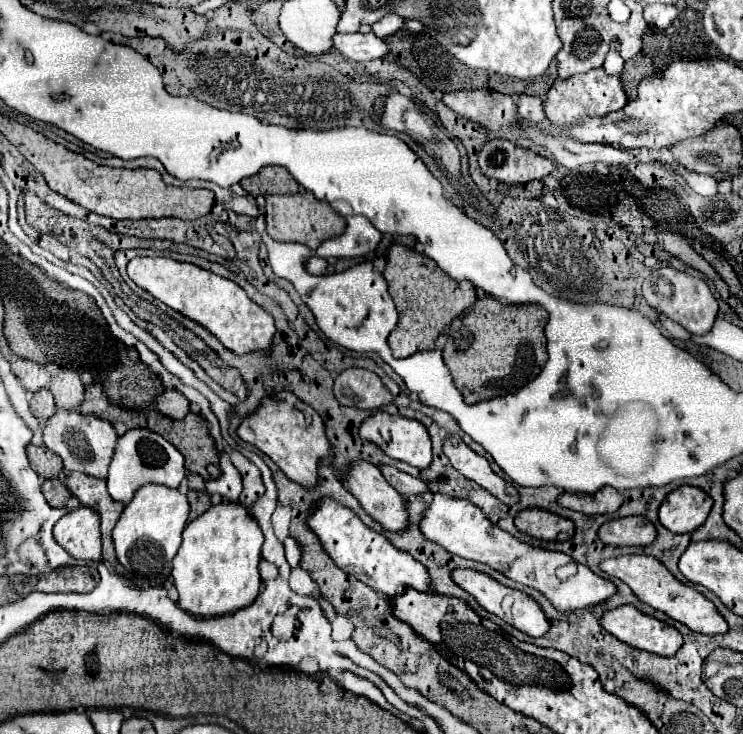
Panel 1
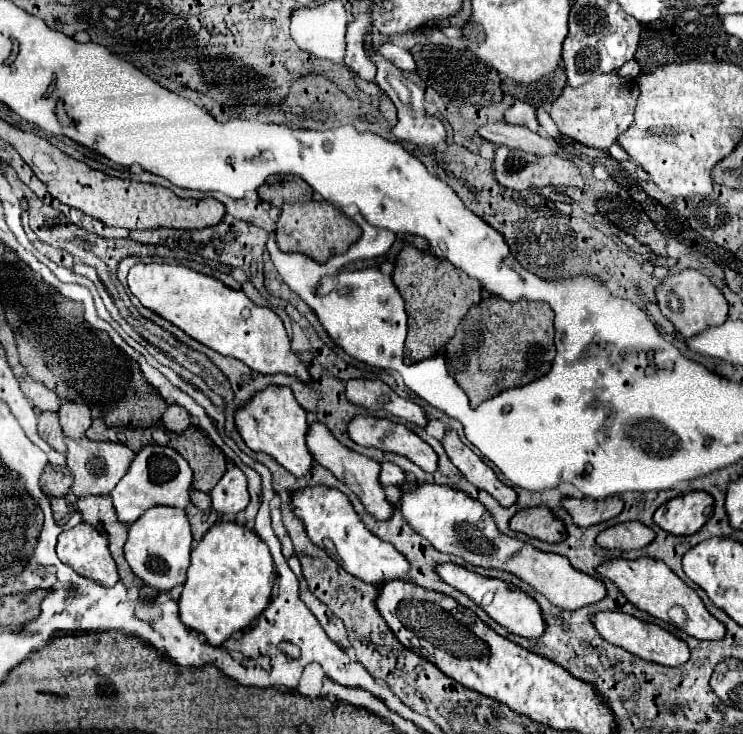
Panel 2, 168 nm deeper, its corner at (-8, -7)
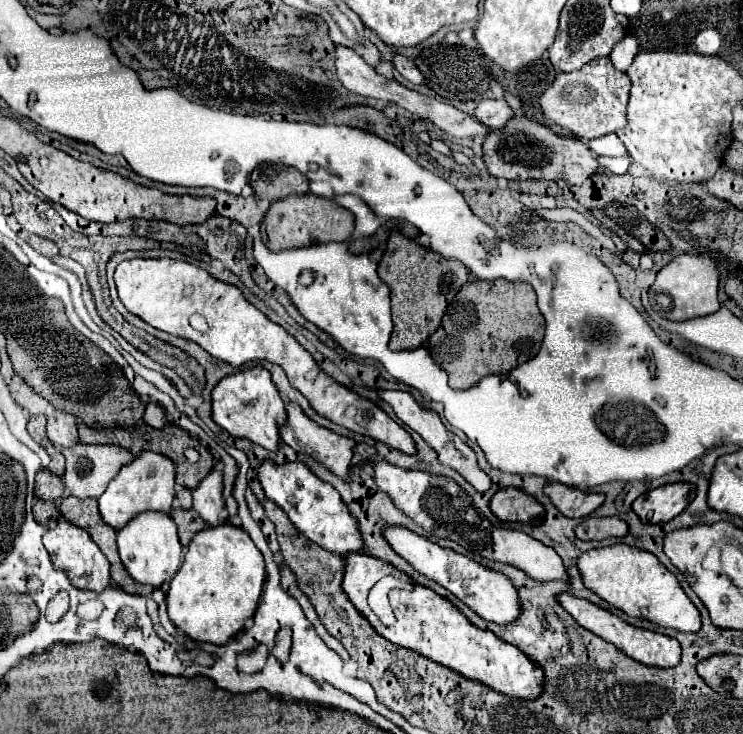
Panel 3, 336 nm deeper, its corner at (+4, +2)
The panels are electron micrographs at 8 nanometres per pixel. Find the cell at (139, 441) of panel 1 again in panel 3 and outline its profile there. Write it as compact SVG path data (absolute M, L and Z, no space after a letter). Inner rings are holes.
M144 450L140 452L132 462L124 464L120 468L120 472L110 480L106 492L98 498L100 504L100 514L104 518L106 524L110 524L112 528L124 528L124 524L128 520L132 520L138 512L144 510L162 510L162 512L170 512L172 500L176 496L176 464L162 454Z

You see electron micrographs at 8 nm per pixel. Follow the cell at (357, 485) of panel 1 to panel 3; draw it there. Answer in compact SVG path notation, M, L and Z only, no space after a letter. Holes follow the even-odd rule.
M288 404L286 412L288 412L288 420L286 420L286 426L282 426L282 430L280 430L282 442L288 444L288 446L292 446L296 452L312 456L314 460L318 460L320 464L324 464L332 474L336 474L336 476L340 476L342 480L348 482L350 480L350 462L352 462L352 456L354 456L356 442L352 438L338 436L338 434L330 432L328 428L318 426L314 420L310 420L302 412L302 408L298 404Z

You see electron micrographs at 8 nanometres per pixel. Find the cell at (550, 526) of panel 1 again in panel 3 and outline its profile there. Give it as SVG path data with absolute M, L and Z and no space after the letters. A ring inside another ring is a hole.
M504 488L496 492L490 504L492 512L502 522L524 522L524 524L540 524L542 522L542 504L534 500L534 496L518 490L518 488Z

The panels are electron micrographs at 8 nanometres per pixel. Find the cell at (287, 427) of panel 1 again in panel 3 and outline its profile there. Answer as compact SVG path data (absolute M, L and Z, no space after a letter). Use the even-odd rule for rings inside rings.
M254 366L226 376L212 390L212 420L234 438L248 438L262 448L276 452L280 448L280 428L286 424L286 406L266 368Z

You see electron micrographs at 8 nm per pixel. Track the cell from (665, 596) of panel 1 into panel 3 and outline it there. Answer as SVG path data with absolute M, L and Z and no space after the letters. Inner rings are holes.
M614 544L606 548L594 548L578 558L584 584L604 598L614 608L620 608L628 616L640 616L654 624L668 626L680 632L700 630L700 612L684 594L680 582L660 560L646 550L632 548L626 544Z

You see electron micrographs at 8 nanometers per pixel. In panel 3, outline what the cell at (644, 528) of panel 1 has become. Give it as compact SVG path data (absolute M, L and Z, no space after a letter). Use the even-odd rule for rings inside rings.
M584 518L578 528L576 536L580 540L604 540L604 538L622 538L628 534L628 524L620 518Z

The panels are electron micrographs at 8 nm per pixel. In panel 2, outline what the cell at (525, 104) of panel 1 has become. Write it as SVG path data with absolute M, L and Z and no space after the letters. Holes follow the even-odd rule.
M514 101L514 105L504 111L504 119L508 123L514 123L514 125L524 125L530 131L538 131L538 121L536 121L536 115L534 115L534 107L524 103L524 101Z

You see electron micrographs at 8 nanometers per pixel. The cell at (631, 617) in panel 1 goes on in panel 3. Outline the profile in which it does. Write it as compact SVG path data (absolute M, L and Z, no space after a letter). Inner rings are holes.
M562 592L558 596L562 608L572 614L572 618L586 630L594 632L596 636L612 642L616 648L620 648L624 654L628 654L630 658L642 662L642 664L648 664L648 666L658 666L658 668L670 668L670 666L676 666L680 662L680 644L672 638L672 636L664 636L664 634L658 634L658 632L652 632L652 630L644 630L644 628L638 628L638 626L632 626L628 622L624 622L622 618L618 618L616 614L610 614L608 610L584 600L584 598L576 598L568 592Z

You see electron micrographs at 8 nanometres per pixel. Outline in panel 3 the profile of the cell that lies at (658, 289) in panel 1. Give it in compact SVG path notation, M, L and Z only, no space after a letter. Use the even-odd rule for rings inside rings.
M680 254L662 266L656 274L654 284L648 290L652 308L666 320L690 320L698 316L708 316L720 308L718 302L718 270L714 260L704 256Z

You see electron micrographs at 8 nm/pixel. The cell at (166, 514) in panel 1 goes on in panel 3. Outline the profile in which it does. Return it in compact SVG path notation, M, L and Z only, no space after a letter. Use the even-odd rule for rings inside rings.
M140 512L118 530L118 552L128 574L136 582L160 586L164 580L172 580L182 562L182 544L172 516L166 512Z

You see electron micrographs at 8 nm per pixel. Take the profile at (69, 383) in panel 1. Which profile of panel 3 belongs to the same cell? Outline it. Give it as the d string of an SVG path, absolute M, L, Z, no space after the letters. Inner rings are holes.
M54 410L52 416L48 416L48 438L54 446L72 446L78 442L78 428L76 418L68 412Z

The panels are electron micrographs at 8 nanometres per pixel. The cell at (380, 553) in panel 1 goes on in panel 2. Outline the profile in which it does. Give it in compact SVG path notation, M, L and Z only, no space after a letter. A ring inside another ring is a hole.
M326 485L304 487L292 493L290 507L294 515L304 523L304 529L312 539L312 543L322 547L324 537L330 537L334 541L336 553L340 557L340 565L354 577L372 585L382 585L392 579L408 577L408 571L410 571L408 561L390 543L380 541L380 537L376 537L372 531L366 529L366 525L362 525L350 499L342 491L328 489Z

